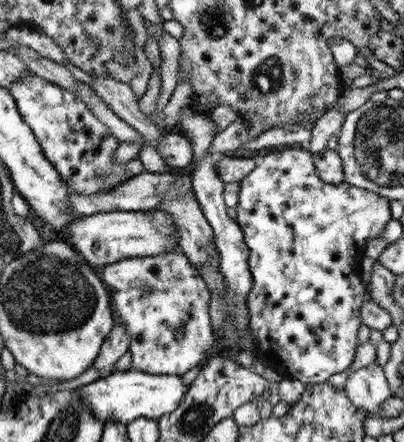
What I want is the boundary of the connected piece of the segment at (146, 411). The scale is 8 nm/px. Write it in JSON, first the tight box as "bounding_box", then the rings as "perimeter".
{"bounding_box":[77,370,187,425],"perimeter":[[[138,370],[112,371],[108,376],[94,380],[77,388],[77,396],[86,404],[90,413],[102,423],[116,420],[126,425],[137,417],[158,419],[178,407],[184,392],[187,390],[180,376],[154,375]]]}

